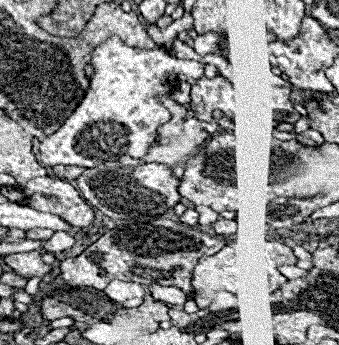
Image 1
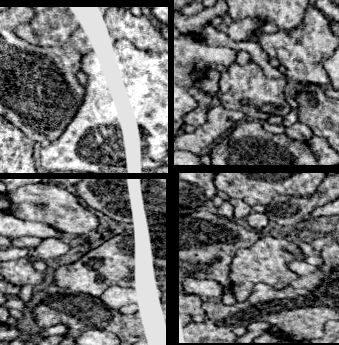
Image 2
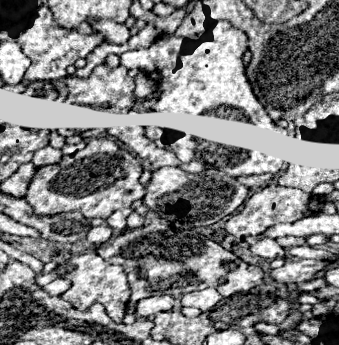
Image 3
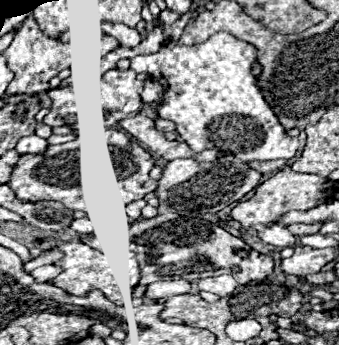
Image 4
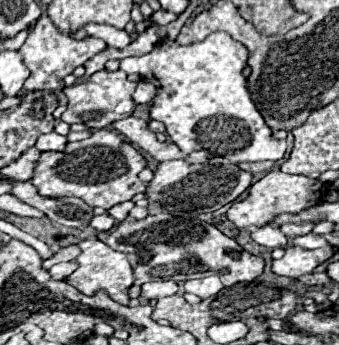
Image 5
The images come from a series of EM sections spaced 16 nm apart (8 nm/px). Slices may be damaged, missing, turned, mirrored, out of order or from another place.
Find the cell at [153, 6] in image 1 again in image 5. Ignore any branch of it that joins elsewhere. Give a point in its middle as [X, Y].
[170, 1]

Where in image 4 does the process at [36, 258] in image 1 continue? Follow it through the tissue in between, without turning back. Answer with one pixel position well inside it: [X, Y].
[305, 262]

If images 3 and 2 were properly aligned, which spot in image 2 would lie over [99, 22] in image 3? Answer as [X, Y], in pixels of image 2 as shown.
[256, 19]

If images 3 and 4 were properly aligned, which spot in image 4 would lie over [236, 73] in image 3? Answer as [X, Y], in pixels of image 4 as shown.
[244, 83]

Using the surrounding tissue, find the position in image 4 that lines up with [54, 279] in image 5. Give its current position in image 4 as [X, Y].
[39, 281]

